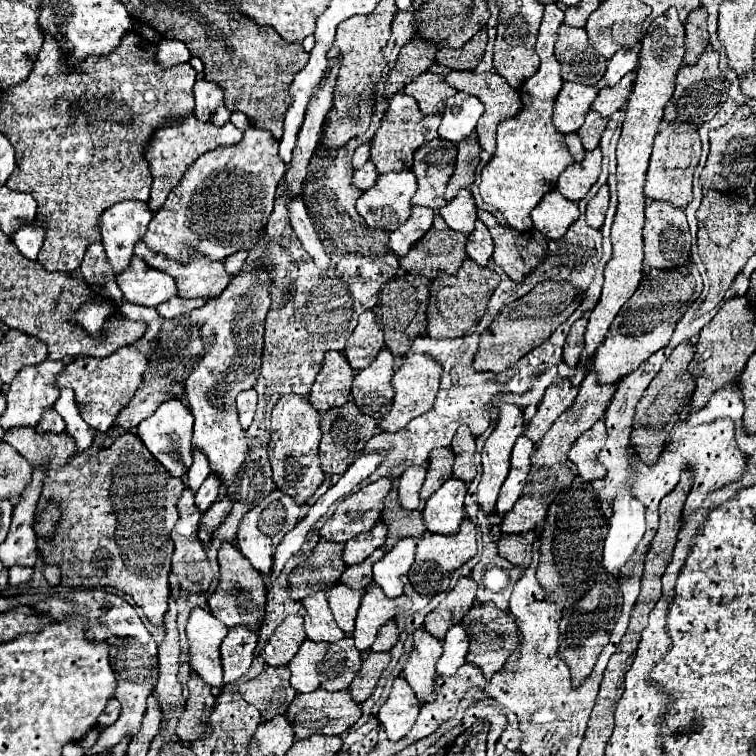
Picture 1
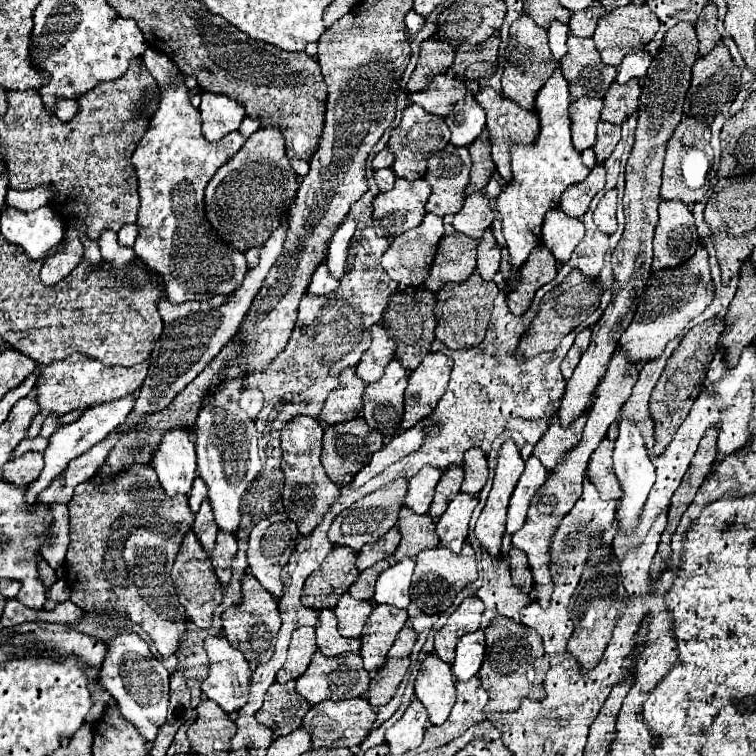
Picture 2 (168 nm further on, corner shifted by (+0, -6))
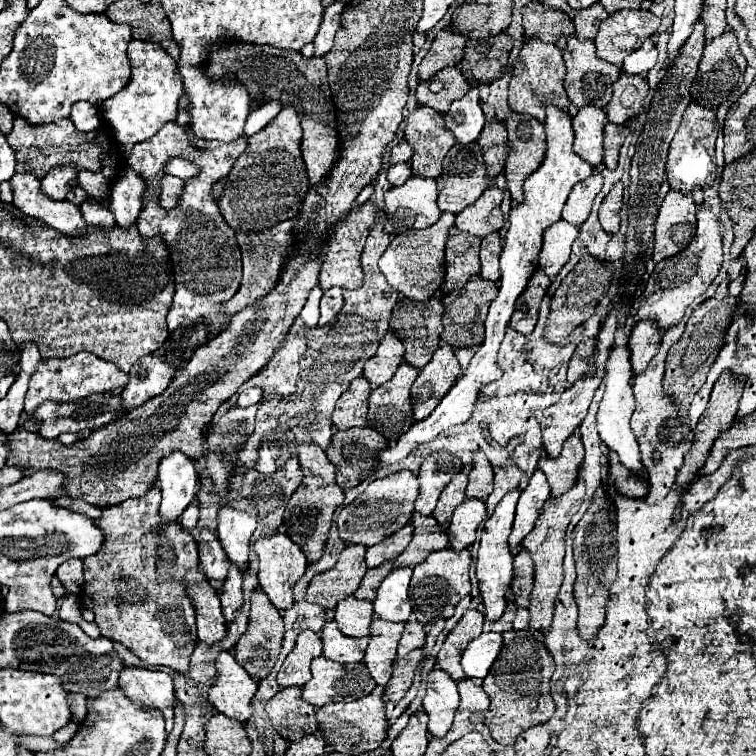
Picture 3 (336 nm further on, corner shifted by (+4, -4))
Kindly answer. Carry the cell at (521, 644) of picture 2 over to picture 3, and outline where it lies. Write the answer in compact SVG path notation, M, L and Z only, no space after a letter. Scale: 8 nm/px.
M523 629L503 633L503 649L493 669L483 681L483 689L491 699L489 711L483 715L483 723L491 729L491 735L497 743L509 745L515 743L517 735L525 733L529 727L547 723L553 717L555 703L551 697L551 675L555 671L553 657L549 655L543 635Z

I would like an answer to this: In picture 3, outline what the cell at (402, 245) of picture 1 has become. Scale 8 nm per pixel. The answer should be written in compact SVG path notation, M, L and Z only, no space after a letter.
M443 213L443 217L427 229L413 229L393 237L393 241L379 259L379 269L387 277L389 285L393 285L409 299L429 301L445 281L445 241L453 225L455 225L455 215Z

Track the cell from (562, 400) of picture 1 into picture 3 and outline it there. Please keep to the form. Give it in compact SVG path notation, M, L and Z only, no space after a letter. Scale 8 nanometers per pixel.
M571 435L563 445L561 457L551 459L545 455L539 461L539 469L545 473L545 477L551 485L553 499L561 497L565 491L569 491L569 487L573 487L573 481L579 477L583 455L585 453L583 453L581 439L577 435Z

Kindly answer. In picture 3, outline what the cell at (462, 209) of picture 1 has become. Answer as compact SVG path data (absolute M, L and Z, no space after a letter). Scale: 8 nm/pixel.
M489 187L473 205L457 215L455 227L477 237L485 237L503 227L505 219L501 213L503 191L499 187Z

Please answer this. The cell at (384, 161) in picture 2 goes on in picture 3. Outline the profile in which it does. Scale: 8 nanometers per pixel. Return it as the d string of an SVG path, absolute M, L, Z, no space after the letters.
M399 143L391 149L391 163L403 163L403 161L411 161L413 157L413 147L409 143Z

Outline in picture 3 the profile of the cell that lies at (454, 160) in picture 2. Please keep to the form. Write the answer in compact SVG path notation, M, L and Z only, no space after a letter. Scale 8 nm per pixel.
M475 141L469 143L469 145L455 143L451 147L451 151L447 153L447 157L443 161L443 173L437 177L437 189L439 189L439 207L441 207L441 211L449 211L449 213L455 213L455 215L459 211L463 211L465 207L473 205L483 195L483 191L489 189L483 151Z

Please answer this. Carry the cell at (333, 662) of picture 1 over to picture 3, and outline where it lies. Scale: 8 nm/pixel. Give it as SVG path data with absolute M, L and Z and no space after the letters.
M317 657L311 663L313 679L303 687L303 699L313 707L323 707L341 699L359 699L369 695L377 683L369 675L363 663L335 663L325 657Z

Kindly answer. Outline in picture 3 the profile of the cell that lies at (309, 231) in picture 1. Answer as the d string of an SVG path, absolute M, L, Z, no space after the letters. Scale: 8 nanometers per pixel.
M333 287L329 289L327 293L323 293L321 297L321 319L319 319L319 325L325 327L333 321L333 317L339 315L343 307L343 291L341 287Z

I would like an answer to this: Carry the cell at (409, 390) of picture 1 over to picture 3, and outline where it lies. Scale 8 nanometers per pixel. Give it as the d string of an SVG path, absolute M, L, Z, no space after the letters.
M443 345L433 353L433 359L419 371L419 377L411 387L415 421L427 419L433 413L437 403L457 381L459 371L459 361L451 345Z

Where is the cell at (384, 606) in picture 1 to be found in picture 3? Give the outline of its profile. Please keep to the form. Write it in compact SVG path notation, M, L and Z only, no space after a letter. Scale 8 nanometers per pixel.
M373 619L371 623L371 641L365 651L363 663L367 665L371 677L377 685L385 687L393 673L393 661L397 659L397 643L401 639L403 625Z

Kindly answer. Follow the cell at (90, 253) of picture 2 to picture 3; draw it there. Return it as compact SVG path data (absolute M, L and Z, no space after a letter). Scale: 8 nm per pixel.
M15 173L11 179L13 205L33 219L41 219L49 227L65 235L85 235L85 219L77 205L69 201L55 201L45 197L41 191L41 181L31 173Z

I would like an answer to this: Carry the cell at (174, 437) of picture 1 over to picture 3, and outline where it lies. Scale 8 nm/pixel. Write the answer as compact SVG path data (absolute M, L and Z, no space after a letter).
M175 451L161 459L157 485L163 493L159 515L163 523L175 523L195 499L201 481L197 477L193 461L187 455Z

